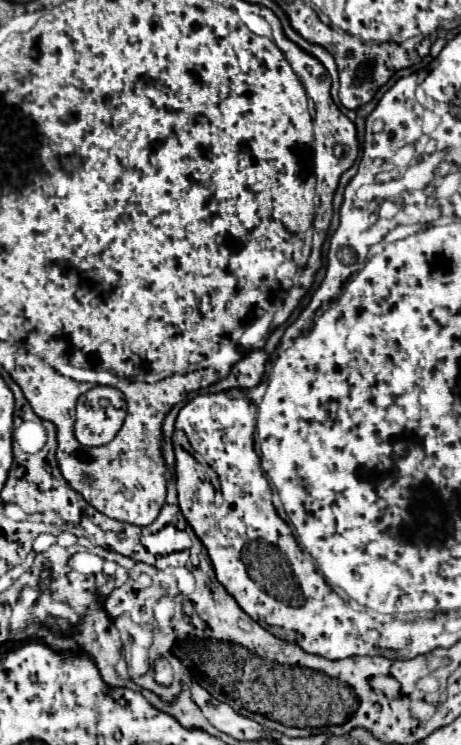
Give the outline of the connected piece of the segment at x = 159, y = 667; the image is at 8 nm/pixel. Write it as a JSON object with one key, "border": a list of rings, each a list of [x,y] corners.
{"border":[[[157,658],[153,664],[153,674],[159,684],[171,684],[173,682],[173,670],[167,658]]]}

